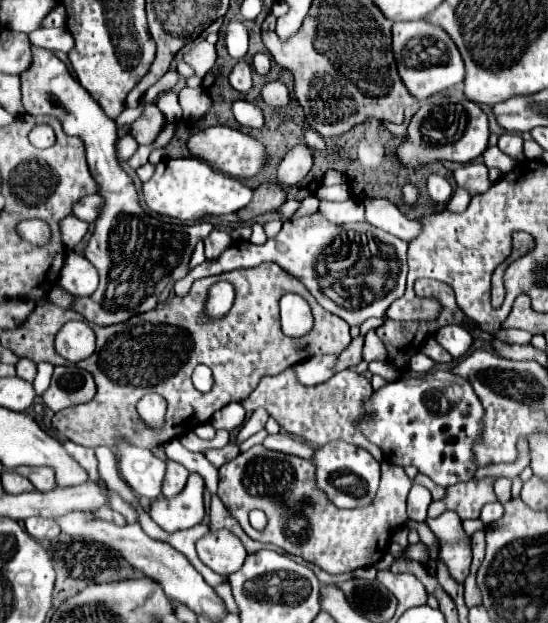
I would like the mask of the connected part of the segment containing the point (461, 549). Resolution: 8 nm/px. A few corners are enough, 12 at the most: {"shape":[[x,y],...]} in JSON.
{"shape":[[457,513],[425,523],[451,577],[465,581],[471,547]]}

